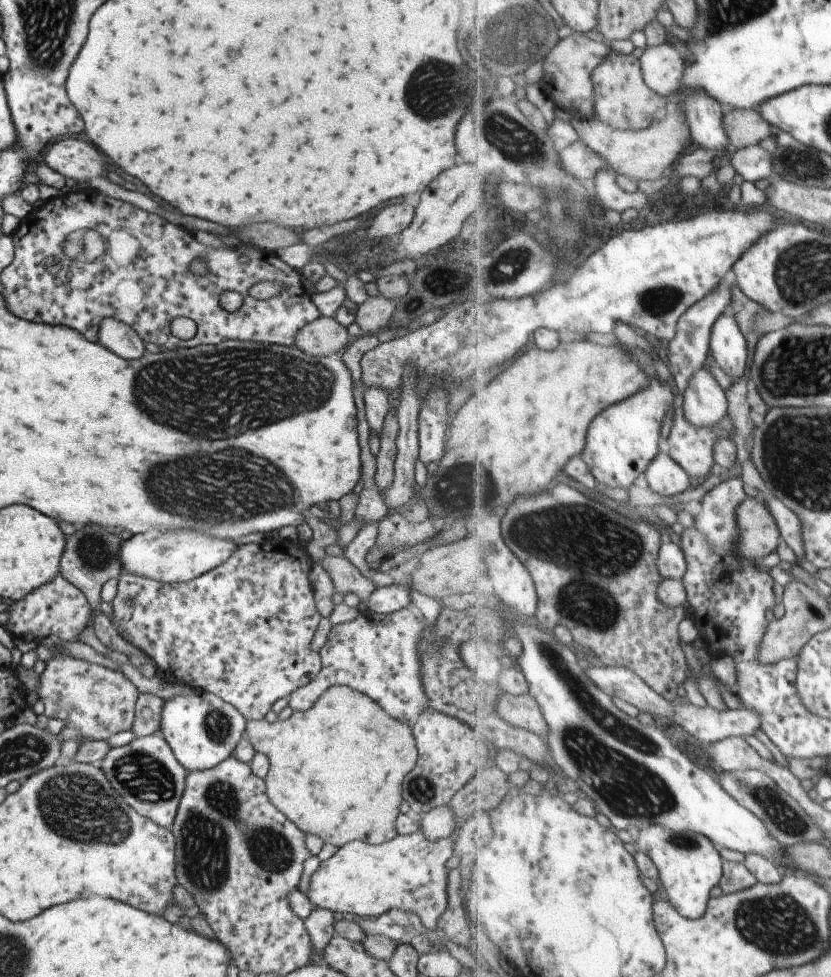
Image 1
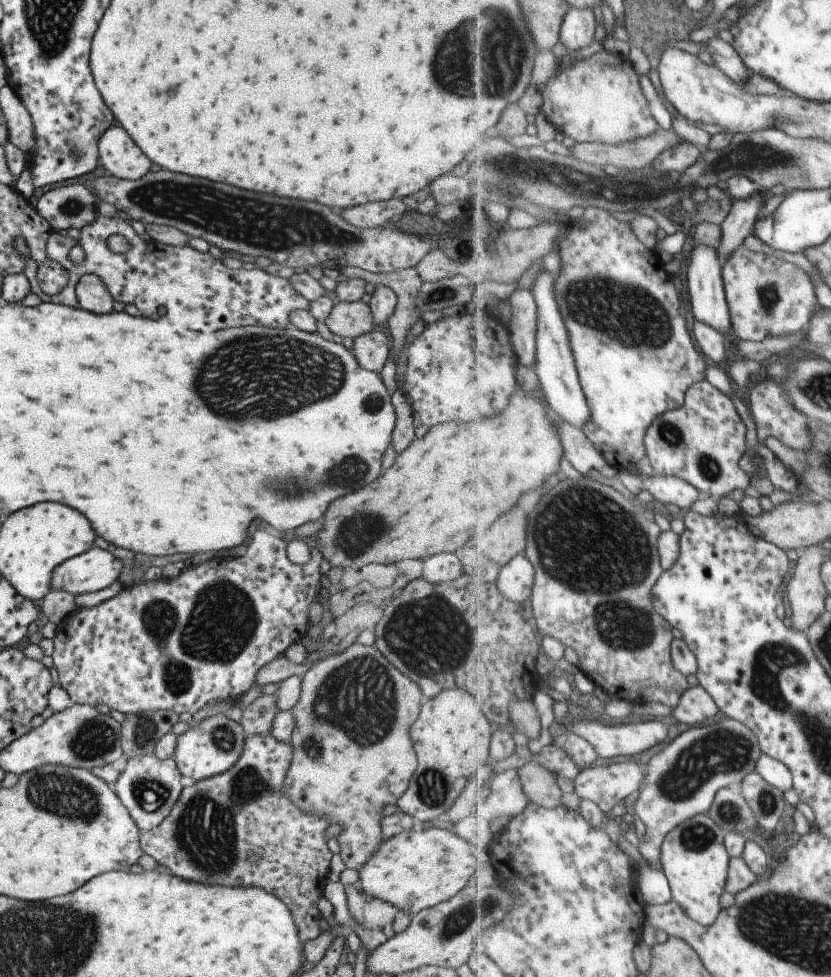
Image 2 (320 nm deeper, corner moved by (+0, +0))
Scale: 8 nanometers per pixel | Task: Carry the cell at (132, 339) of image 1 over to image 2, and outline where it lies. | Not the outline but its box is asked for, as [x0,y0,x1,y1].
[74,275,114,314]

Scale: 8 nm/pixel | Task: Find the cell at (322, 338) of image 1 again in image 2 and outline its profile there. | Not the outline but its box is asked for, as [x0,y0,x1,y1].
[323,299,375,339]

